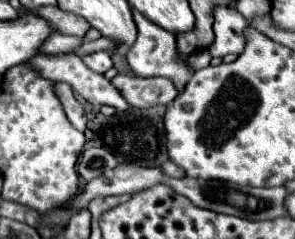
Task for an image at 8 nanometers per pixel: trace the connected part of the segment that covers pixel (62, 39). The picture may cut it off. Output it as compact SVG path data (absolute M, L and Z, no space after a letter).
M54 32L40 46L40 54L46 54L46 56L76 54L76 48L80 48L80 44L82 44L82 38L80 36L66 36L62 32Z

